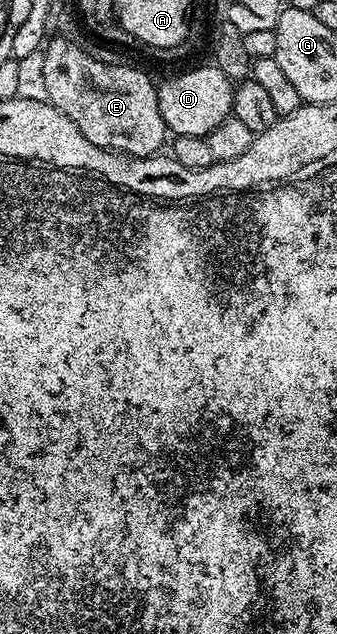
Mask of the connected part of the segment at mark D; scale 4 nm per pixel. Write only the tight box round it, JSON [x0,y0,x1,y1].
[158,64,235,138]

